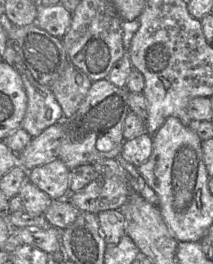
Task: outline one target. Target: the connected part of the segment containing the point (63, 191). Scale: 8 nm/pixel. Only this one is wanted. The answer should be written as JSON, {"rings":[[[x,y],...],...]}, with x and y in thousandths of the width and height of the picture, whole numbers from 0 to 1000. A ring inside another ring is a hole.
{"rings":[[[263,598],[146,640],[127,682],[211,727],[244,758],[310,754],[324,735],[333,644]]]}

